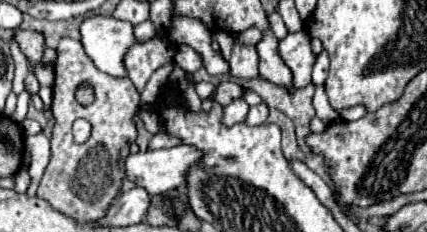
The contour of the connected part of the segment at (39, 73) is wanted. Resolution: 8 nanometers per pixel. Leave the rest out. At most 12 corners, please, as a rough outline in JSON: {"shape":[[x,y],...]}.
{"shape":[[35,65],[33,73],[41,87],[51,87],[53,67]]}

